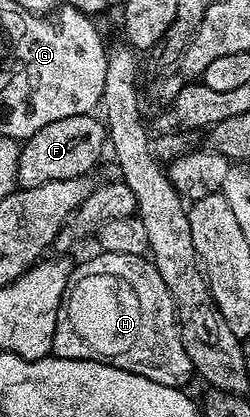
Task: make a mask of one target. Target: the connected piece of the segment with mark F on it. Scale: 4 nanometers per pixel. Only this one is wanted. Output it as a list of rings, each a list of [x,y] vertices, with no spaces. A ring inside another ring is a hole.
[[[88,114],[86,116],[74,116],[73,118],[61,118],[61,122],[49,122],[49,126],[44,126],[41,130],[37,130],[37,134],[33,134],[29,139],[22,141],[19,150],[19,161],[17,162],[17,184],[20,189],[33,188],[37,186],[43,186],[47,182],[57,182],[59,179],[80,179],[86,177],[86,172],[94,166],[99,160],[99,155],[102,154],[103,148],[105,152],[105,145],[108,143],[109,137],[107,135],[107,129],[102,119],[94,120],[94,115]]]

